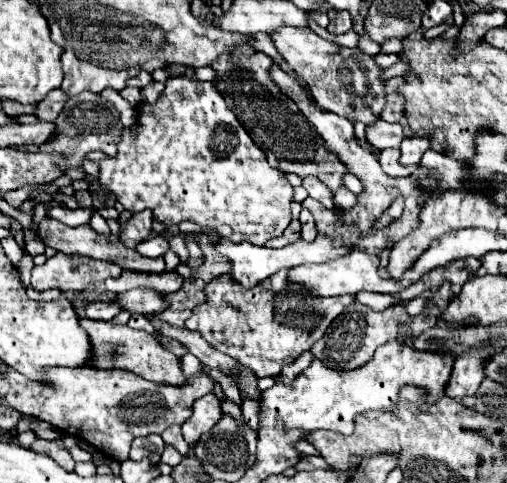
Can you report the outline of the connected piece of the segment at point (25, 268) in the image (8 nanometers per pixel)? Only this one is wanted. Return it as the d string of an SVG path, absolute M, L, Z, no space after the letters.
M24 250L23 258L17 266L22 283L27 287L30 285L31 270L34 266L32 259L28 259L28 252Z

